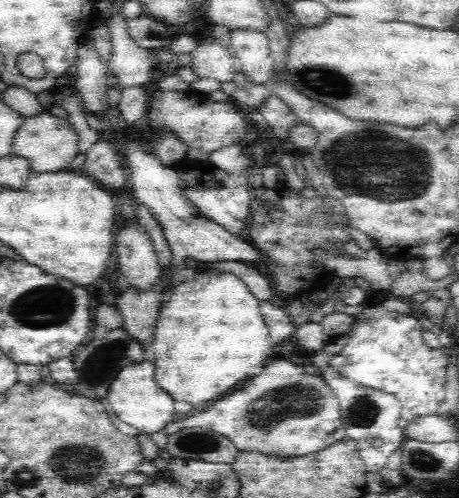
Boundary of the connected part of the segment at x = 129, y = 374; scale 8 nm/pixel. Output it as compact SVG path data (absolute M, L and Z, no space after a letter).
M151 358L127 365L121 369L109 387L106 398L114 413L120 421L136 427L140 432L145 432L148 435L160 432L166 425L177 419L177 416L173 414L175 402L158 385L155 378L155 365Z

